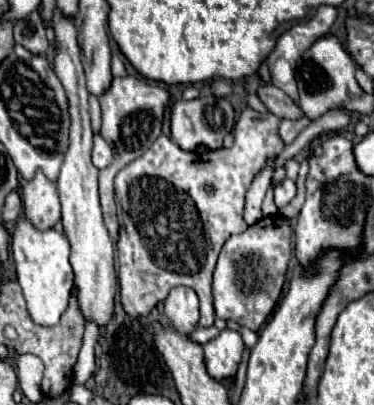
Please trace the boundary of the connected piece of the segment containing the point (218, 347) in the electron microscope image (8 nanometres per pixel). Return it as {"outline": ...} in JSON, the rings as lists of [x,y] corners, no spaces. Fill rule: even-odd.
{"outline":[[[222,329],[218,337],[210,339],[202,347],[204,347],[204,359],[206,359],[208,373],[214,379],[224,381],[236,375],[236,369],[242,359],[242,351],[244,351],[244,343],[238,331]]]}

